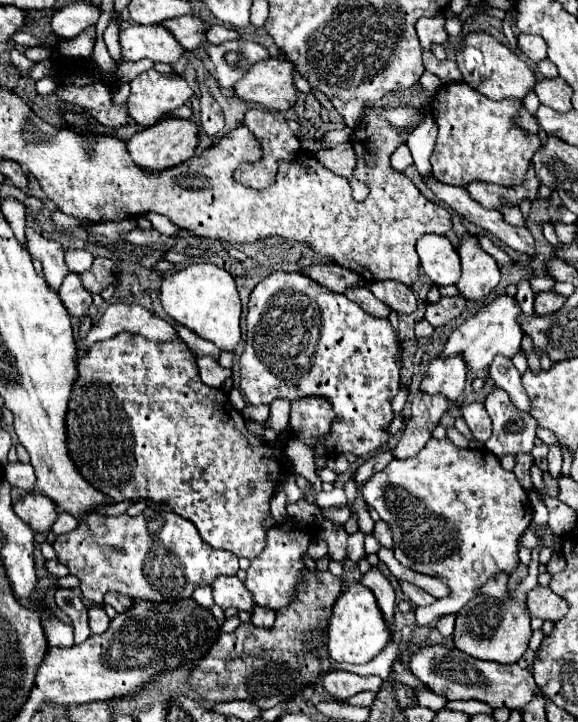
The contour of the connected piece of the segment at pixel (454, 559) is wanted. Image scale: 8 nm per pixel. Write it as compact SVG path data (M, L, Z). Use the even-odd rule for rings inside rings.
M430 438L426 446L412 458L392 460L384 470L376 472L364 488L362 498L376 508L380 518L388 522L394 534L394 556L410 570L428 576L440 576L446 580L450 594L432 606L416 608L416 622L430 624L444 614L456 614L480 588L494 576L506 572L512 574L518 564L518 540L532 520L532 504L528 492L520 486L514 472L500 466L500 460L486 448L458 448L448 438Z

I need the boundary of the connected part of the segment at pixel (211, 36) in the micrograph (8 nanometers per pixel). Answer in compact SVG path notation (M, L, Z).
M212 24L206 32L206 40L210 44L222 44L228 40L238 40L238 38L240 38L240 34L234 28L226 28L222 24Z

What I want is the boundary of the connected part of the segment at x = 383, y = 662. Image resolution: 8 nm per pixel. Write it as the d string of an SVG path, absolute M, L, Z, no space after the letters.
M390 641L388 646L367 664L356 665L349 663L337 663L335 670L346 670L348 672L356 673L360 676L376 675L382 678L383 681L388 677L390 667L400 650L400 644Z

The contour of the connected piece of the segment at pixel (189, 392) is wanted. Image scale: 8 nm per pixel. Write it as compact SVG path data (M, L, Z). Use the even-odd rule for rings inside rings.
M118 334L110 340L104 342L96 342L90 352L80 360L80 368L78 368L80 376L72 388L72 400L68 404L68 448L70 448L70 456L74 460L74 464L78 466L80 474L100 492L104 492L106 496L110 496L114 502L122 502L122 500L132 500L132 498L144 498L144 500L152 500L152 502L160 502L166 504L172 512L188 518L200 532L202 540L208 542L214 548L222 548L222 550L230 550L236 556L244 556L248 560L256 558L262 550L264 550L264 536L268 532L268 528L262 524L264 518L270 514L270 500L276 494L278 484L282 482L282 478L286 478L292 472L290 460L286 456L286 442L284 444L268 444L266 440L254 436L248 426L246 426L246 418L232 408L228 394L222 388L212 388L206 386L200 380L200 372L198 372L198 364L196 364L196 356L190 352L190 348L182 342L182 340L172 340L172 342L164 342L164 344L156 344L150 342L142 336L134 336L134 334Z

